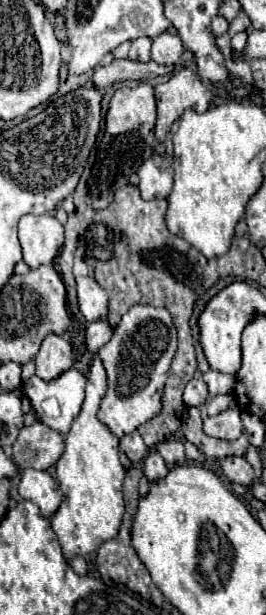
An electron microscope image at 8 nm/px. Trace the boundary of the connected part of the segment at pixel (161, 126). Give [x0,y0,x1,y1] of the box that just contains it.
[155,68,211,142]

